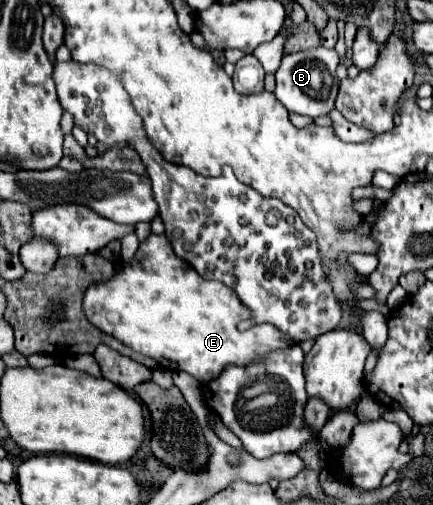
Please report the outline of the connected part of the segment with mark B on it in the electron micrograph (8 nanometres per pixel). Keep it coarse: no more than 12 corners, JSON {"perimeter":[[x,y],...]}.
{"perimeter":[[336,49],[288,53],[274,95],[292,113],[328,115]]}

